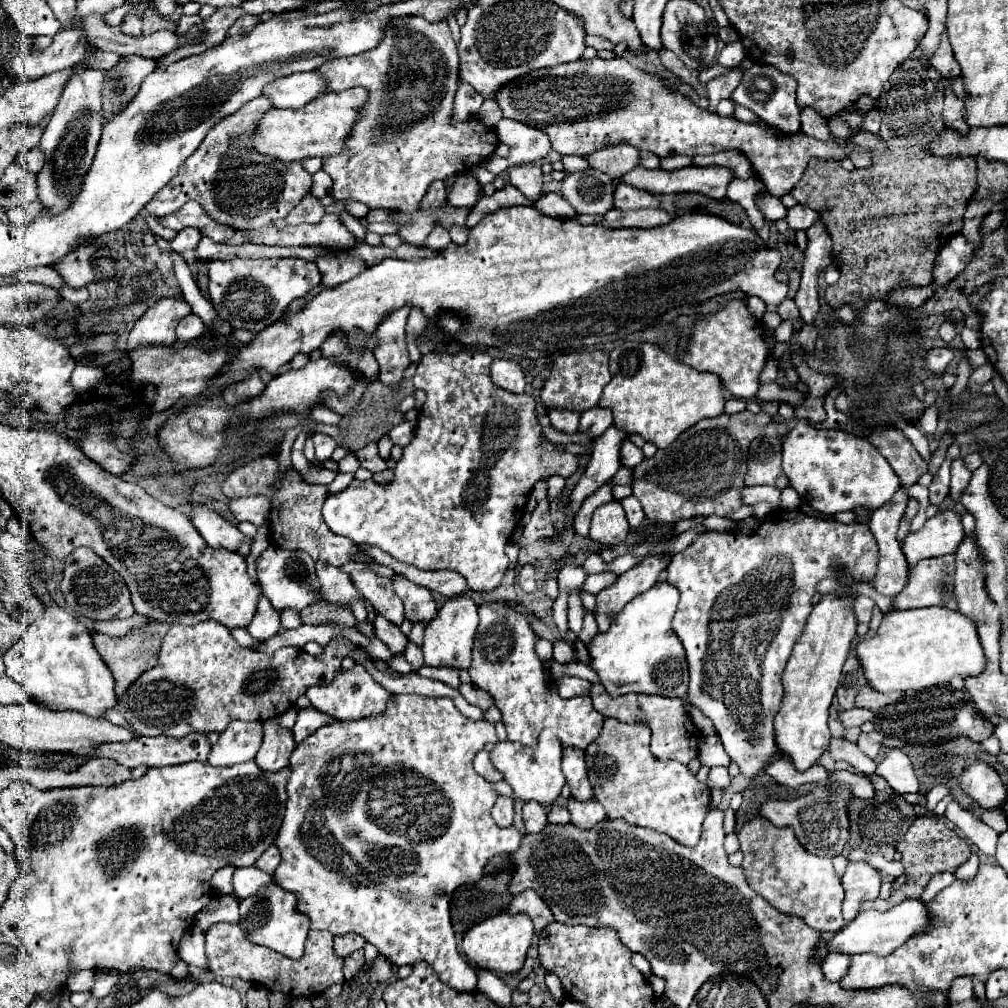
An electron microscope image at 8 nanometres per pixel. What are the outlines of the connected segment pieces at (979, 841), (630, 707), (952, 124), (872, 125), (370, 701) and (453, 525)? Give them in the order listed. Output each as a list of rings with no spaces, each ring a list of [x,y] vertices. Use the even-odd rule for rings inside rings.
[[[956,801],[948,803],[946,809],[946,819],[956,825],[956,829],[984,855],[992,857],[996,851],[996,841],[998,833],[990,829],[986,823],[974,817],[974,813],[963,807],[960,807]]]
[[[592,683],[588,695],[594,701],[594,709],[604,717],[614,717],[620,723],[646,723],[652,731],[650,751],[656,759],[660,761],[674,759],[682,765],[688,765],[694,757],[698,757],[698,747],[694,745],[700,737],[700,731],[694,727],[682,699],[672,699],[672,697],[662,697],[662,695],[640,695],[640,693],[628,693],[624,697],[612,699],[600,683]]]
[[[946,87],[946,99],[944,99],[944,123],[950,129],[968,129],[968,125],[962,119],[962,111],[964,111],[964,101],[956,97],[956,93],[952,91],[952,87]]]
[[[872,109],[866,117],[864,117],[864,131],[870,131],[870,133],[878,133],[880,129],[880,113],[878,109]]]
[[[356,665],[352,671],[338,671],[336,679],[330,685],[310,687],[310,691],[306,693],[306,697],[310,699],[314,709],[318,709],[320,713],[326,713],[334,719],[360,719],[360,717],[384,713],[388,695],[390,693],[384,691],[384,687],[376,685],[372,675],[368,675],[368,671],[360,665]]]
[[[466,349],[456,355],[430,351],[422,357],[414,375],[414,387],[426,393],[426,403],[420,409],[414,439],[404,447],[404,455],[396,463],[394,481],[390,485],[378,485],[374,481],[354,479],[346,491],[330,495],[322,513],[326,525],[336,535],[344,535],[354,543],[378,545],[396,561],[424,571],[456,571],[478,593],[492,591],[500,585],[508,569],[504,547],[524,515],[534,483],[552,475],[568,479],[580,467],[580,457],[542,437],[540,423],[534,415],[534,397],[500,391],[490,377],[491,363],[488,353]]]

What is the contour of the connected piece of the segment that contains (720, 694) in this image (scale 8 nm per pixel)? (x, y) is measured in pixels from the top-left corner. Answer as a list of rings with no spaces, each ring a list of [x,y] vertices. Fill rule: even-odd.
[[[772,511],[772,515],[768,515],[764,519],[764,523],[760,525],[760,529],[752,535],[742,535],[742,533],[716,533],[716,531],[710,531],[710,533],[702,533],[694,539],[692,545],[688,545],[684,551],[680,553],[674,553],[666,571],[668,571],[668,583],[674,585],[678,591],[680,591],[680,601],[678,601],[678,609],[676,609],[676,615],[672,619],[672,631],[678,635],[678,639],[682,641],[684,645],[684,651],[686,651],[686,661],[688,661],[688,671],[690,671],[690,687],[688,687],[688,701],[692,705],[696,705],[706,717],[712,719],[720,739],[722,739],[722,745],[728,753],[728,757],[732,759],[732,763],[738,765],[740,773],[744,777],[756,777],[760,771],[764,771],[764,767],[770,763],[770,759],[776,755],[776,743],[774,743],[774,715],[776,711],[780,709],[780,703],[782,703],[782,695],[784,695],[784,689],[782,689],[782,671],[788,663],[788,657],[790,657],[790,651],[796,643],[796,639],[802,635],[802,629],[804,629],[804,623],[812,611],[812,595],[816,593],[816,585],[820,579],[824,577],[838,577],[838,571],[840,567],[844,571],[848,571],[856,581],[870,581],[876,573],[876,559],[878,559],[878,545],[874,541],[874,535],[870,533],[870,529],[862,523],[850,523],[850,525],[844,525],[844,523],[838,523],[834,519],[830,521],[824,521],[824,519],[818,519],[818,517],[812,517],[812,515],[806,515],[802,511]]]

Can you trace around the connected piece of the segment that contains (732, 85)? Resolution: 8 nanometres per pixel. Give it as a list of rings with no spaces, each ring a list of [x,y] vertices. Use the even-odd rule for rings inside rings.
[[[734,69],[734,71],[726,73],[726,75],[720,75],[720,77],[712,79],[712,81],[708,81],[708,83],[706,83],[708,101],[710,101],[708,109],[716,111],[716,105],[718,105],[722,99],[730,99],[730,95],[732,95],[732,91],[738,87],[740,79],[742,79],[742,71],[736,71],[736,69]]]

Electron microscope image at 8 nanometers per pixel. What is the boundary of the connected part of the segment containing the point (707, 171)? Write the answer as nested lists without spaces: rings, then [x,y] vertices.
[[[636,167],[622,177],[622,183],[628,183],[636,189],[646,189],[652,193],[702,193],[712,199],[724,199],[726,187],[734,179],[734,173],[726,167],[684,167],[678,171],[662,169],[644,169]]]

